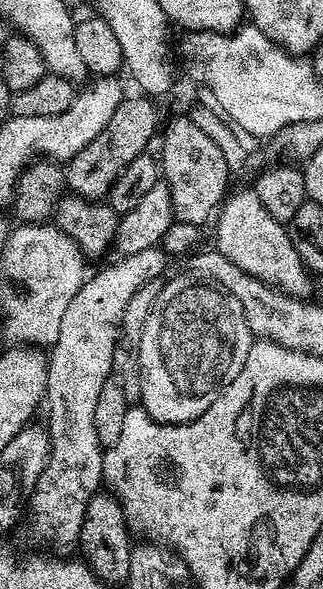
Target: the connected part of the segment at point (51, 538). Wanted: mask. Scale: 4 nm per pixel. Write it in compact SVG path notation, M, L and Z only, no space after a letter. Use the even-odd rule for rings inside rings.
M160 246L143 248L143 252L135 252L135 256L118 257L117 262L105 266L97 275L86 277L85 283L75 292L75 300L67 304L67 313L63 316L63 324L59 328L59 340L48 351L49 371L45 385L44 401L49 402L49 455L43 472L38 477L32 494L27 499L27 510L33 513L33 534L45 542L53 542L57 546L73 547L80 541L83 516L86 515L86 504L90 496L100 491L103 482L103 447L99 444L99 436L95 436L95 403L99 401L99 392L105 382L110 381L113 374L113 353L115 352L115 336L119 328L119 320L123 316L123 308L127 308L127 300L143 288L143 284L156 282L161 273L171 262L170 255Z

